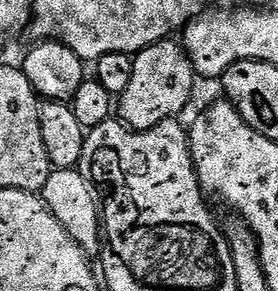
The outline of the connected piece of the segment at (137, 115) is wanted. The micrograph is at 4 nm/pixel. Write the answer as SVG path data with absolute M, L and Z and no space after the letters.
M172 38L159 40L131 57L132 73L128 76L124 93L118 96L118 116L136 132L150 130L158 126L158 122L177 119L181 115L179 112L192 100L198 77L183 43L176 41L175 44L174 41Z

